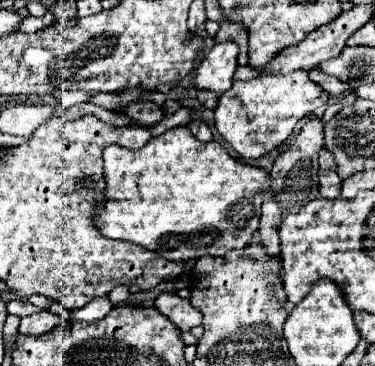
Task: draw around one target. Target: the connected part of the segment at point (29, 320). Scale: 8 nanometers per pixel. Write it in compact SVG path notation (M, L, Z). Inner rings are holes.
M41 311L41 313L35 313L35 315L23 317L21 325L19 325L19 333L23 333L23 335L43 335L45 331L51 331L59 323L61 323L61 319L55 313Z

